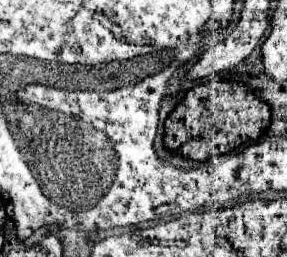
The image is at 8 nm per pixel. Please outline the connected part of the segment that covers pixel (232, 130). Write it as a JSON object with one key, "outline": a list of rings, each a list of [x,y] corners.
{"outline":[[[203,82],[191,88],[165,120],[165,146],[191,160],[209,160],[245,142],[257,140],[271,124],[271,108],[243,82]]]}

